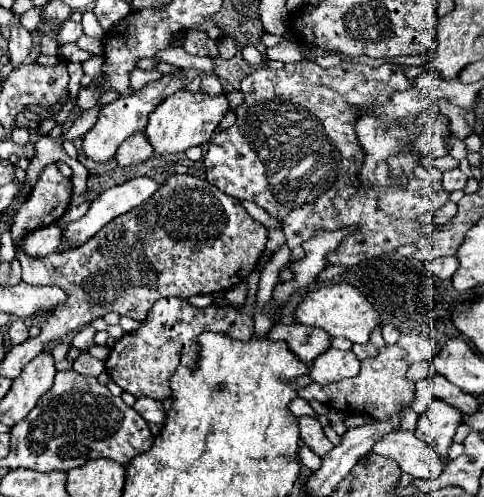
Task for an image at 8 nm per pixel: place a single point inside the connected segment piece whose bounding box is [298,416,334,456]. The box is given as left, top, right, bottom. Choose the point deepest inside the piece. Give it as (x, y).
(312, 434)

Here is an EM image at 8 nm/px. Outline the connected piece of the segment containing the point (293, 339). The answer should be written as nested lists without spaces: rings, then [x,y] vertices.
[[[276,324],[270,328],[268,338],[274,342],[286,342],[290,352],[306,364],[312,364],[316,356],[330,348],[330,336],[324,330],[304,324]]]

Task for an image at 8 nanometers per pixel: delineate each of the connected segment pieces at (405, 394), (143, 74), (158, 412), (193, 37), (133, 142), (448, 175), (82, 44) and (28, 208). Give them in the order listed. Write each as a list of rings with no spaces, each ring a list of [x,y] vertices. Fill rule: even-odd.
[[[384,346],[376,358],[368,358],[368,360],[362,360],[362,366],[360,366],[360,374],[354,376],[354,378],[348,378],[348,380],[340,380],[332,386],[326,386],[320,388],[320,384],[316,382],[310,382],[308,386],[300,388],[298,390],[298,396],[304,398],[304,400],[318,400],[322,404],[330,404],[330,402],[340,402],[340,404],[346,404],[350,406],[352,410],[362,410],[364,414],[380,420],[380,418],[390,418],[392,414],[398,412],[398,406],[400,404],[408,404],[412,402],[414,398],[414,384],[406,380],[406,370],[408,370],[408,364],[404,360],[404,350],[398,348],[398,346]],[[328,390],[338,390],[342,392],[338,398],[334,398]]]
[[[134,68],[134,70],[130,72],[132,90],[138,90],[138,88],[142,88],[148,80],[158,80],[158,78],[162,78],[162,74],[156,72],[156,70],[140,70],[140,68]]]
[[[138,398],[134,404],[134,410],[148,422],[148,424],[164,424],[166,422],[166,410],[162,402],[152,398]]]
[[[200,28],[188,30],[186,40],[184,40],[182,46],[184,46],[184,50],[188,54],[194,54],[194,56],[210,56],[210,58],[216,58],[218,56],[218,44],[216,44],[216,40],[212,40]]]
[[[136,132],[130,138],[126,138],[124,144],[120,144],[120,148],[116,152],[116,160],[122,168],[132,168],[132,166],[138,166],[140,162],[146,162],[152,154],[154,154],[154,150],[152,150],[146,134]]]
[[[454,168],[454,170],[448,170],[448,172],[442,172],[442,186],[444,190],[448,192],[454,192],[454,190],[462,190],[464,184],[466,184],[468,176],[460,170],[460,168]]]
[[[83,34],[76,41],[76,44],[80,49],[90,53],[91,55],[97,55],[97,56],[104,55],[103,44],[100,40],[96,38],[92,38]]]
[[[48,164],[40,174],[30,200],[22,204],[12,224],[12,238],[20,242],[30,230],[56,222],[68,210],[72,180],[62,176],[56,164]]]

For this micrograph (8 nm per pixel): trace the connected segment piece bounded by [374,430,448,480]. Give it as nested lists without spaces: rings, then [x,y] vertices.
[[[390,432],[374,444],[374,452],[398,462],[400,470],[422,480],[438,478],[448,462],[440,458],[426,442],[416,438],[414,432]]]

